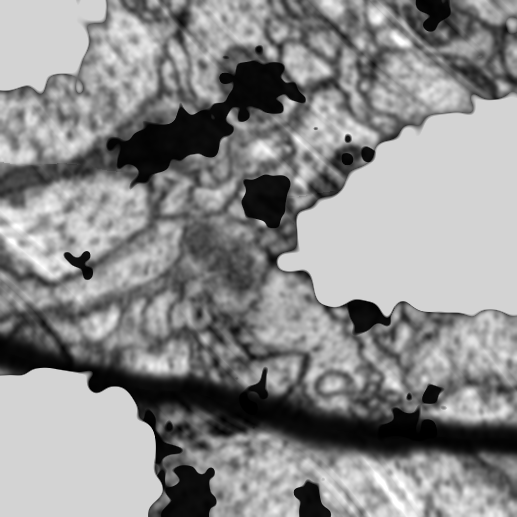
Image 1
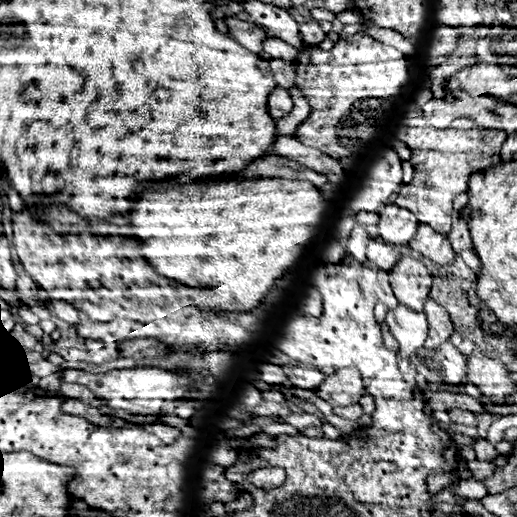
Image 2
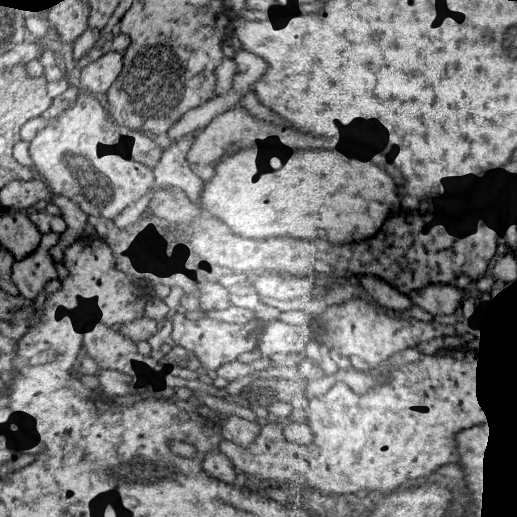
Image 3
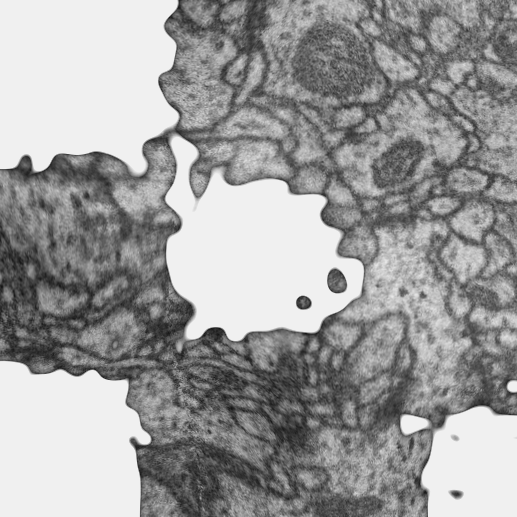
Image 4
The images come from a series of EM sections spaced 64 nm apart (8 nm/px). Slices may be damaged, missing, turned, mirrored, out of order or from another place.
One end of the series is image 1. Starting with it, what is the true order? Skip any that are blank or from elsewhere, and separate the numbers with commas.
1, 3, 4, 2

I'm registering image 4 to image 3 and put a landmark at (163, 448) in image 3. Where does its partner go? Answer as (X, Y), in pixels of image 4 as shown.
(323, 482)

